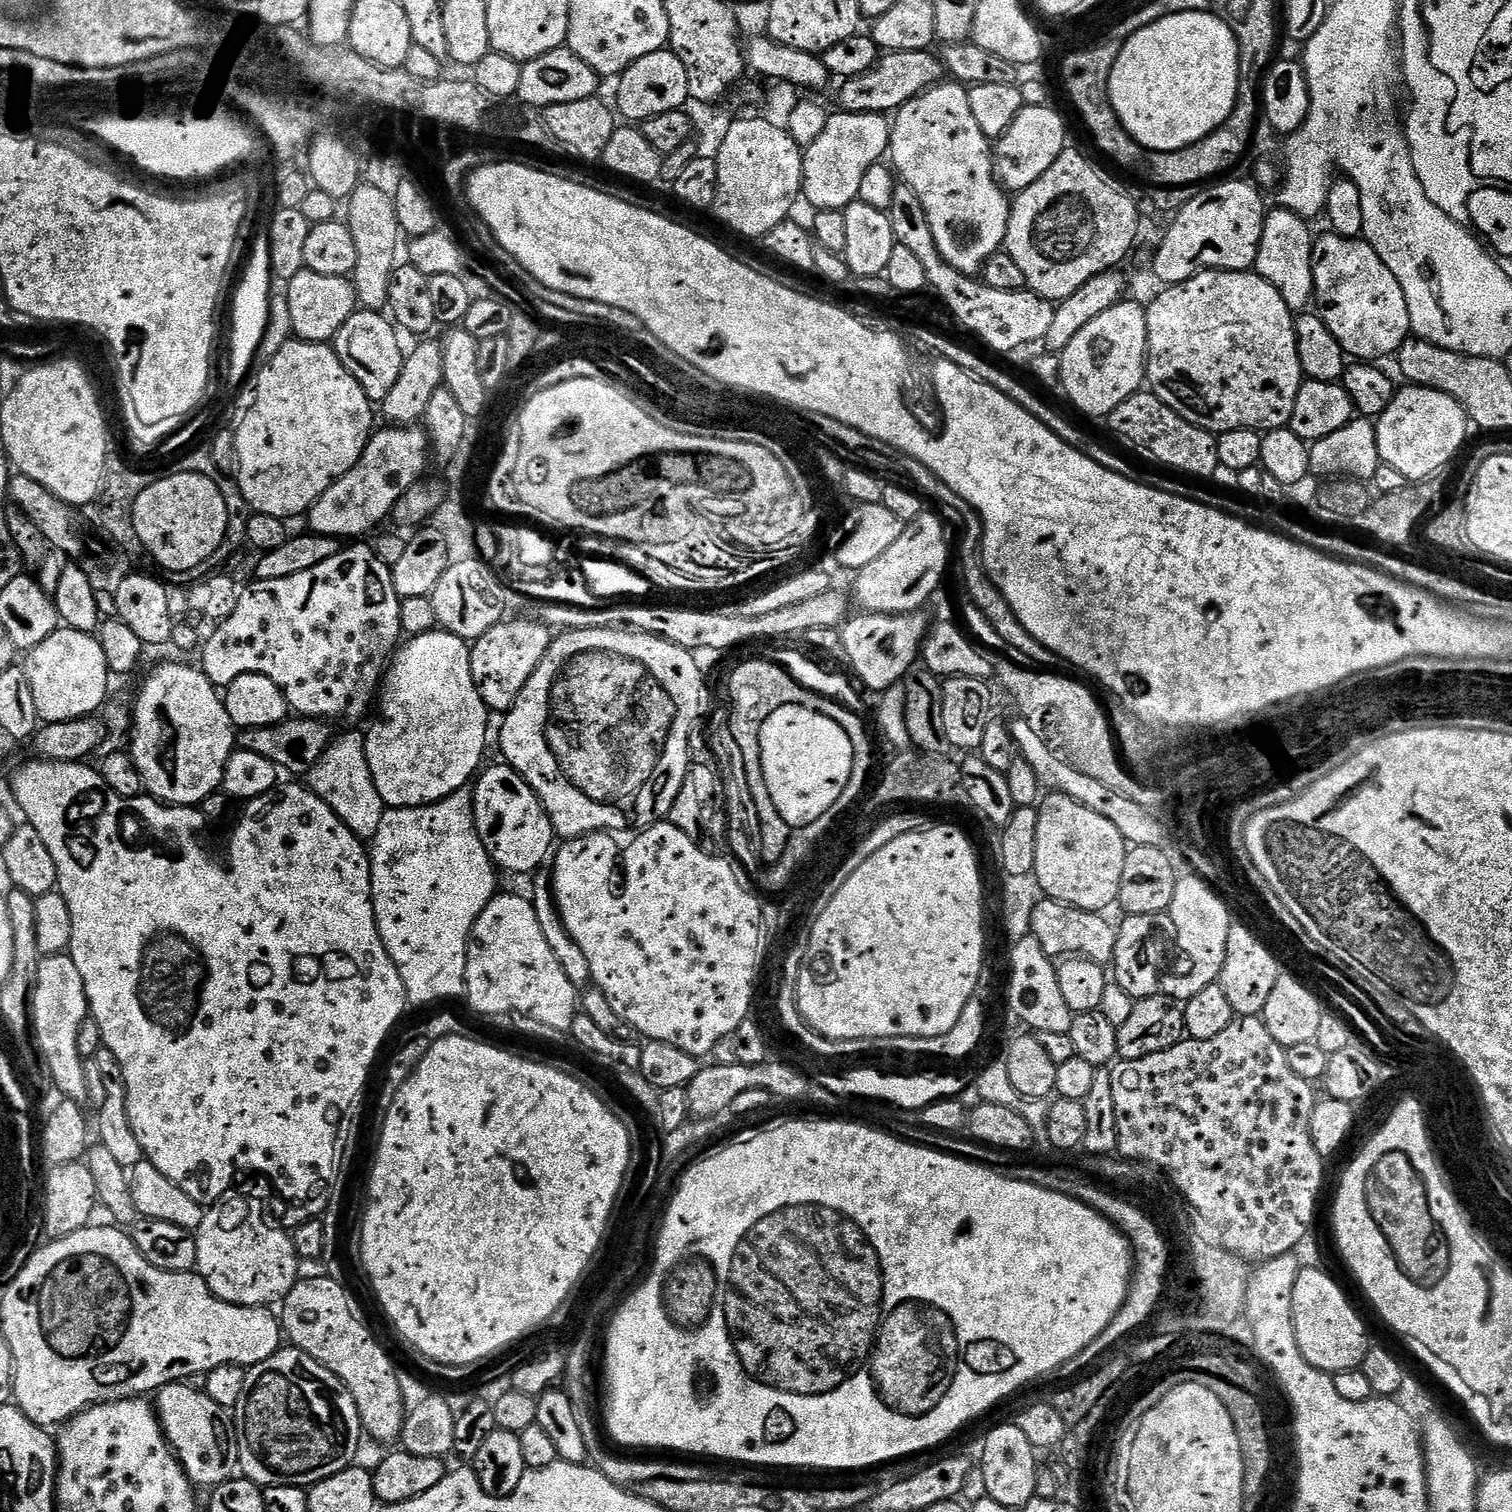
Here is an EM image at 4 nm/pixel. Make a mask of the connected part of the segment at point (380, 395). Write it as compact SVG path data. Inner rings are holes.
M357 310L338 330L334 347L338 358L350 370L350 374L366 390L369 400L382 402L390 390L394 390L394 382L398 382L398 374L402 374L406 348L400 345L401 333L397 325L387 315L376 310Z

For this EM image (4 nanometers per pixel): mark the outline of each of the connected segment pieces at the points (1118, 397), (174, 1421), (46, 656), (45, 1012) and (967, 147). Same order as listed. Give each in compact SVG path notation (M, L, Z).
M1124 298L1119 304L1087 322L1070 339L1060 357L1060 383L1068 400L1088 416L1107 418L1126 398L1141 391L1146 384L1148 358L1148 331L1146 308Z
M188 1382L168 1384L155 1393L154 1407L168 1445L180 1459L188 1479L201 1489L211 1490L237 1475L240 1467L238 1424L229 1409L218 1406L207 1391L200 1389L199 1392L192 1386Z
M59 627L46 642L38 642L38 646L27 649L28 664L26 671L30 678L30 690L34 690L34 706L38 706L38 714L44 724L66 722L67 720L82 720L99 713L110 695L108 679L110 673L106 654L102 654L99 639L93 633L79 632L73 628Z
M71 955L41 957L38 968L38 987L34 994L34 1024L37 1049L48 1069L49 1077L62 1092L63 1097L78 1105L88 1101L84 1057L78 1050L78 1034L82 1024L89 1017L88 999L82 981L82 974L74 964Z
M941 82L899 108L890 124L890 164L899 175L900 172L904 175L901 176L903 183L911 186L914 194L920 196L926 218L930 218L934 246L938 246L938 254L942 254L942 258L954 266L954 270L976 276L984 263L995 252L1003 249L1008 229L1010 196L996 179L994 148L989 137L982 134L978 122L974 122L965 85Z

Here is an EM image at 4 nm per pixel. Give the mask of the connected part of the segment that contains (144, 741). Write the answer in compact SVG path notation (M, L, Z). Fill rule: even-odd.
M160 664L145 678L144 685L138 688L138 691L135 693L135 715L132 718L131 738L132 748L130 747L130 755L138 766L138 772L144 783L147 795L155 796L157 800L167 802L173 806L179 806L179 804L199 806L211 792L217 791L223 785L226 762L232 757L232 753L238 744L238 729L232 723L230 714L226 710L223 695L218 691L216 685L210 682L210 678L203 670L199 667L191 668L188 664Z

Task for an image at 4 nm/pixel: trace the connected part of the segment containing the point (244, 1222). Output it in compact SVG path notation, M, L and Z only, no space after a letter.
M248 1194L211 1205L202 1226L196 1228L194 1248L195 1244L195 1271L213 1294L231 1304L251 1308L279 1305L301 1275L302 1260L296 1255L293 1237L273 1223L260 1199Z

